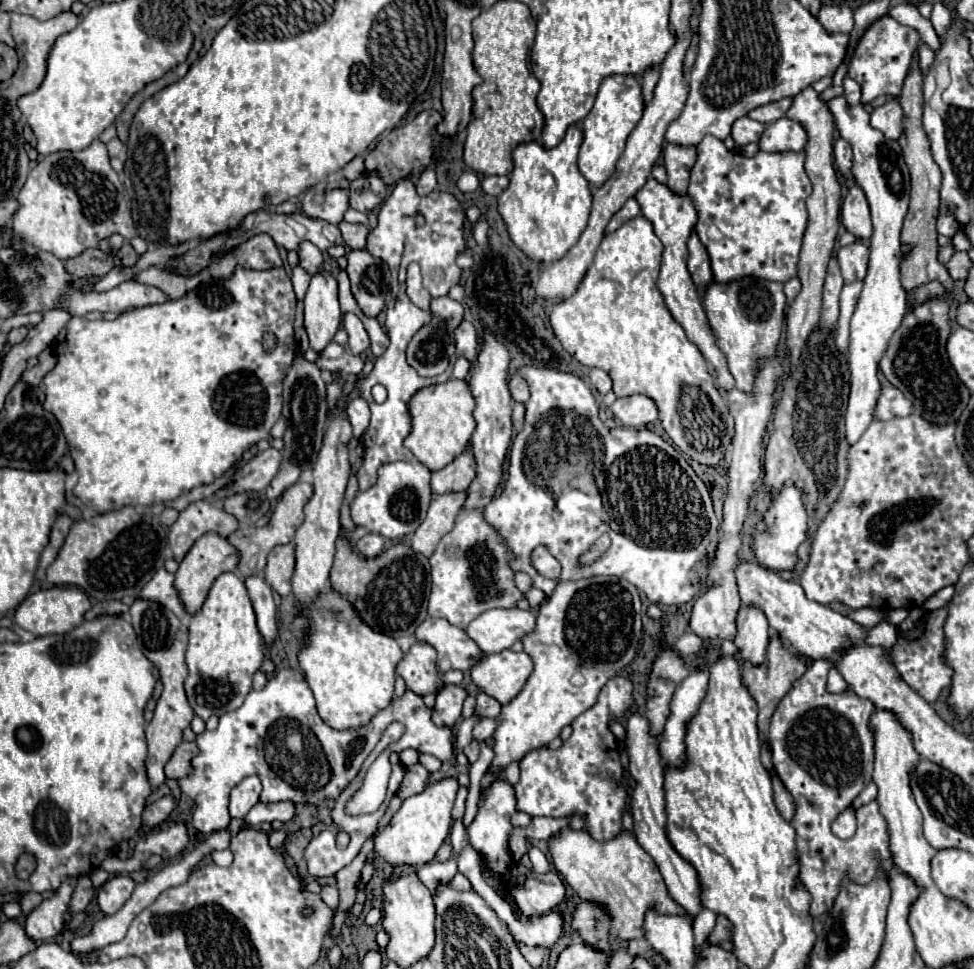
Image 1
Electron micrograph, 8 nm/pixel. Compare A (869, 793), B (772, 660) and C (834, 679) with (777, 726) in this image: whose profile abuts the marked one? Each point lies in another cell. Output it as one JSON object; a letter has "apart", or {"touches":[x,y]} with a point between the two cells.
{"A":{"touches":[860,792]},"B":{"touches":[778,704]},"C":{"touches":[829,690]}}

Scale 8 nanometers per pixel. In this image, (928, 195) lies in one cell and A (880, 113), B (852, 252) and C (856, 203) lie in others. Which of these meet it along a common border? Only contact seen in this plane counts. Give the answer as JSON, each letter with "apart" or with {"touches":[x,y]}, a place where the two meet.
{"A":{"touches":[903,117]},"B":"apart","C":"apart"}

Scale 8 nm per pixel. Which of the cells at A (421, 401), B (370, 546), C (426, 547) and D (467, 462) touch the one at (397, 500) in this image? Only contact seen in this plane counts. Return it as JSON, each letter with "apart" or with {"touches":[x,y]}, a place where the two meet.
{"A":{"touches":[423,464]},"B":{"touches":[378,534]},"C":{"touches":[423,518]},"D":{"touches":[430,485]}}

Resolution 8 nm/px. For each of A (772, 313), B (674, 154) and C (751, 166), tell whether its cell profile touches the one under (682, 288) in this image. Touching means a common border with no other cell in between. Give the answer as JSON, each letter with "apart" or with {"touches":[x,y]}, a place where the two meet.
{"A":{"touches":[716,340]},"B":{"touches":[674,192]},"C":{"touches":[696,211]}}

